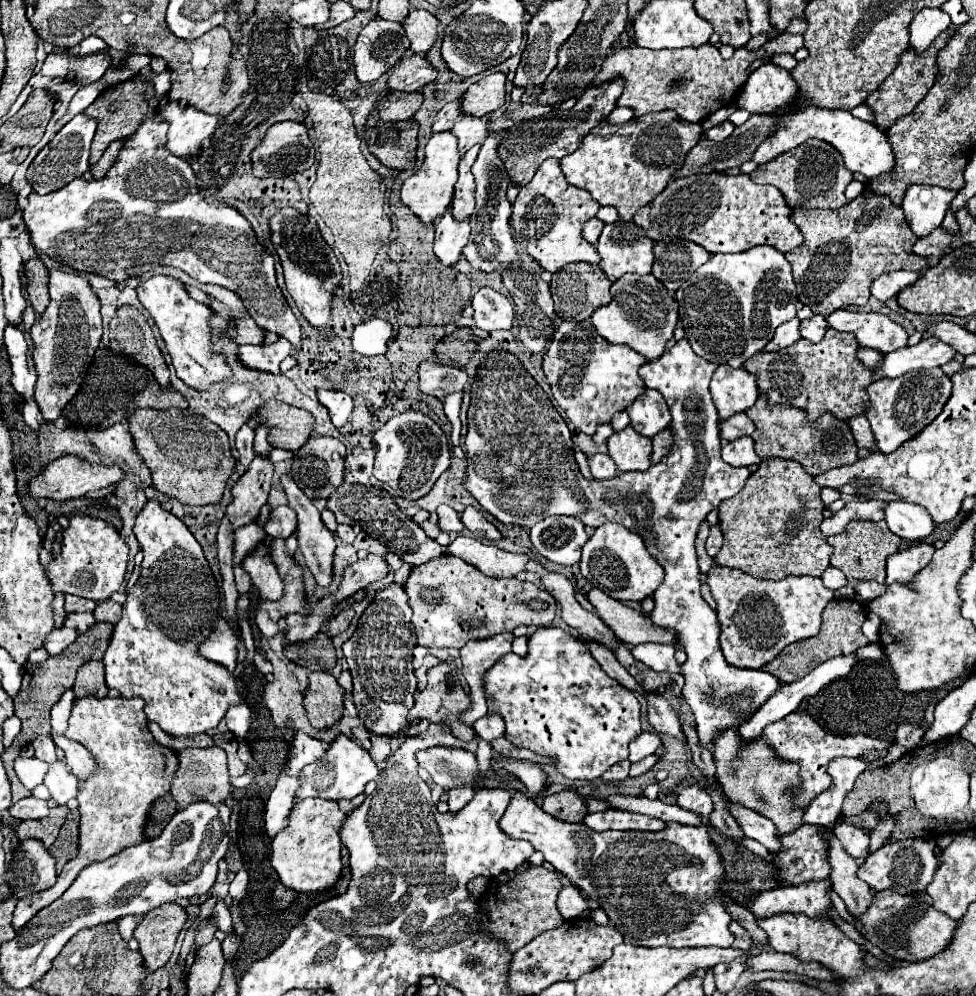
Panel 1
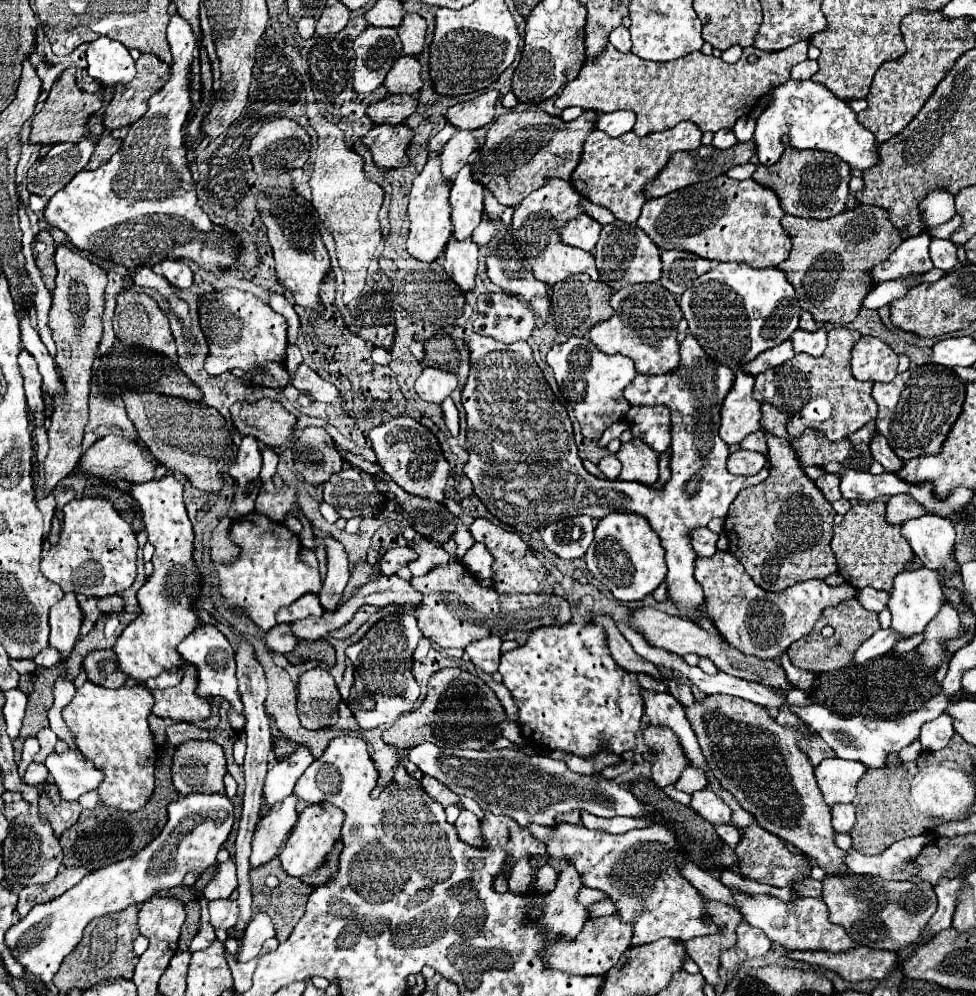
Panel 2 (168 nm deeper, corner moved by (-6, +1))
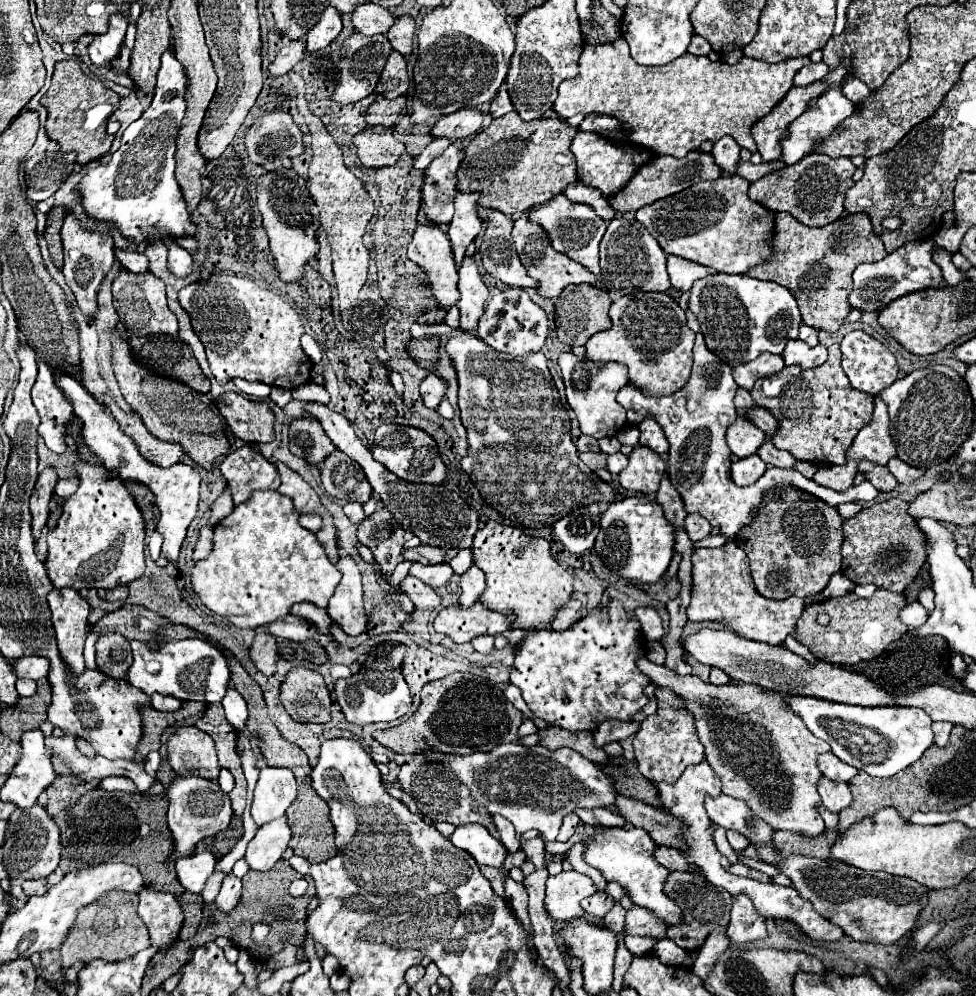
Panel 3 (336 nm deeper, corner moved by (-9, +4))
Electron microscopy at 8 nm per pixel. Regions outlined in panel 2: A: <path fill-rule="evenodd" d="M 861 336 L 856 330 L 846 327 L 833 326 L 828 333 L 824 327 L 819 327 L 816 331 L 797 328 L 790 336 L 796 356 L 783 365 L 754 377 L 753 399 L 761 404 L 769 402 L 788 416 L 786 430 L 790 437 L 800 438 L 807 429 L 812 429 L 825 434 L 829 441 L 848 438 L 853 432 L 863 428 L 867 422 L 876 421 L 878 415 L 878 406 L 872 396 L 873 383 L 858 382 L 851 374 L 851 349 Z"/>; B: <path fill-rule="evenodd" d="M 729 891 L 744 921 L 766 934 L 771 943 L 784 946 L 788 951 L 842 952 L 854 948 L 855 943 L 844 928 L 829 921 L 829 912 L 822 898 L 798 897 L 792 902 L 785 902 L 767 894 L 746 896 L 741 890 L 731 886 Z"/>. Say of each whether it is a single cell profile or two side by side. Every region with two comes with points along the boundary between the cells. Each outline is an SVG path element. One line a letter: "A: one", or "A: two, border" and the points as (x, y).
A: two, border (828, 333), (824, 352), (819, 356), (815, 357), (802, 352), (796, 354)
B: one

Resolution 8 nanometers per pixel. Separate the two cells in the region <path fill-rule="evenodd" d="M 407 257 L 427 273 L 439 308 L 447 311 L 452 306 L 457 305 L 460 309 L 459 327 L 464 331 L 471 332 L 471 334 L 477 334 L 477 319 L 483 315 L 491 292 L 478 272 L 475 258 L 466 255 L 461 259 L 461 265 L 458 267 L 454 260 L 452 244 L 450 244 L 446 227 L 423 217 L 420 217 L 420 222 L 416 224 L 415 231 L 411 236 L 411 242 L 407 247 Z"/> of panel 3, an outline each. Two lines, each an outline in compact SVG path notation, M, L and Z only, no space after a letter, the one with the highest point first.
M420 217L420 222L416 224L415 231L411 236L411 242L407 247L407 257L427 273L439 308L447 311L452 306L457 305L457 300L460 300L460 292L457 291L458 266L454 260L452 244L450 244L450 238L447 235L445 226Z
M466 255L461 259L457 279L457 291L460 292L460 300L457 300L459 327L471 334L477 334L477 319L483 315L491 295L478 270L474 257Z

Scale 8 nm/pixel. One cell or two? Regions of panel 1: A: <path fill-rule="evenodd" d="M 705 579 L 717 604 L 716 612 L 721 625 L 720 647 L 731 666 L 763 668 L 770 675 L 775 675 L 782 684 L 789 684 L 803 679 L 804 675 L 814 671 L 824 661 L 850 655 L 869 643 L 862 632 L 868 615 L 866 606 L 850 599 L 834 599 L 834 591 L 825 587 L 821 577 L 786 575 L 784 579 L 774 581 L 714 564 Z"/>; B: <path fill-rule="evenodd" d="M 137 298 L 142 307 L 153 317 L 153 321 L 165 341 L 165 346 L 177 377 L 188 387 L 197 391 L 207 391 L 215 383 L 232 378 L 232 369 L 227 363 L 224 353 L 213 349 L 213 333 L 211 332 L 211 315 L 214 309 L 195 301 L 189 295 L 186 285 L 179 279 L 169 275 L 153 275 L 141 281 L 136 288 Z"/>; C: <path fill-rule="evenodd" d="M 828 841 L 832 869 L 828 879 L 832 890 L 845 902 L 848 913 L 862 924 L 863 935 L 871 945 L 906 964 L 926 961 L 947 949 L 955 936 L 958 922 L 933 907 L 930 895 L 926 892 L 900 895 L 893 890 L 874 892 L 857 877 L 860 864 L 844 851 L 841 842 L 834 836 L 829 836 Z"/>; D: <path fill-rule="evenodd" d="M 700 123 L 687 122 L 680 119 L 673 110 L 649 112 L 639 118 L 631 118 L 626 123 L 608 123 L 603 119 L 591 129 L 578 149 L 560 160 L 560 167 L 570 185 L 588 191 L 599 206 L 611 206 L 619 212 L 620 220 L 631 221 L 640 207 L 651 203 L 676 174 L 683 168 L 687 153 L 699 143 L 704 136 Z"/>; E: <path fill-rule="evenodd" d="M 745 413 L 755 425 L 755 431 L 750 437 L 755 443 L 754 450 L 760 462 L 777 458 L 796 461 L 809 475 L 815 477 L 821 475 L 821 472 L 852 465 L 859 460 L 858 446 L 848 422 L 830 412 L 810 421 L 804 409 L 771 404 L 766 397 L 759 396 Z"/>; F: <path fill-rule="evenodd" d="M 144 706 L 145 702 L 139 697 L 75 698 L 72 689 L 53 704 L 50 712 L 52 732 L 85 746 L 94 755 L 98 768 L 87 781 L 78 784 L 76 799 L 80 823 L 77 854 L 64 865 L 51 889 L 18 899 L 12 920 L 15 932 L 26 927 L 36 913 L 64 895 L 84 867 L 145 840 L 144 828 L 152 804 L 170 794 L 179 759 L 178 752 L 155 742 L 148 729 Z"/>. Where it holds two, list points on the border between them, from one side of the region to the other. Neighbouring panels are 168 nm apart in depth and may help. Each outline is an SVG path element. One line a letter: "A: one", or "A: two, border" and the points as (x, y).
A: two, border (833, 597), (821, 612), (821, 622), (816, 634), (791, 643), (761, 667)
B: one
C: two, border (875, 892), (872, 901), (864, 913), (857, 919)
D: one
E: one
F: two, border (76, 698), (72, 703), (68, 716), (65, 735)

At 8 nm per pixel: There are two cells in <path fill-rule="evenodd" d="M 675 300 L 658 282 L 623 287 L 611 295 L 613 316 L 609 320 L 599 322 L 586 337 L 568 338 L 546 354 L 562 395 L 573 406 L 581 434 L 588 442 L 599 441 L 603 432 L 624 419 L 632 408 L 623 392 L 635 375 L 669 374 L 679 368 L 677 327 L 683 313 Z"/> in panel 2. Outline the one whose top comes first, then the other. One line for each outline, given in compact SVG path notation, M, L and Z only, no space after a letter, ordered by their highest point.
M658 282L623 287L612 293L609 305L613 316L591 328L586 337L595 348L607 355L628 356L635 363L637 375L661 375L680 366L680 344L677 327L683 318L675 297Z
M571 337L563 344L553 346L546 354L546 360L555 373L562 395L573 406L581 434L588 442L599 441L603 432L611 424L624 419L632 408L623 396L625 387L637 375L635 363L628 356L607 355L597 350L588 337Z

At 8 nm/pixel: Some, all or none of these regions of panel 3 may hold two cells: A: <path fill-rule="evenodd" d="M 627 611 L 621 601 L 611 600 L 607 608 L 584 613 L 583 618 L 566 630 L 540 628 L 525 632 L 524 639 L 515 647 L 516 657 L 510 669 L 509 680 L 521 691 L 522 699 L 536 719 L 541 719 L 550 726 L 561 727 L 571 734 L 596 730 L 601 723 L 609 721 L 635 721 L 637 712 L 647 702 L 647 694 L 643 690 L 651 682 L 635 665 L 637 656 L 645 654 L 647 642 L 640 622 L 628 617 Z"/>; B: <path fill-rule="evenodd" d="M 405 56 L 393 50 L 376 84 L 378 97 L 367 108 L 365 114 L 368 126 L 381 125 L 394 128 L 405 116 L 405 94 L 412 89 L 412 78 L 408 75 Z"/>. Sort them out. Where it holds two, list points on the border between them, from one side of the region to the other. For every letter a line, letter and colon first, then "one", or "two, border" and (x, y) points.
A: one
B: two, border (378, 95), (381, 94), (389, 99), (400, 95), (404, 96)

